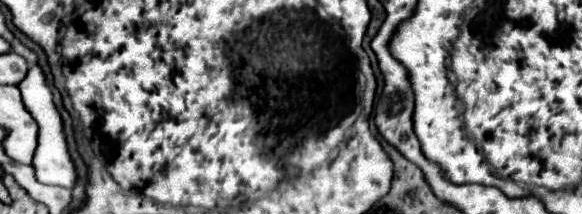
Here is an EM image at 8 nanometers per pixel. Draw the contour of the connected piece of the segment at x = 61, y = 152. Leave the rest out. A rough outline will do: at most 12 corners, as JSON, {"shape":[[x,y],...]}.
{"shape":[[38,66],[20,82],[38,124],[32,168],[40,184],[72,188],[62,118]]}

